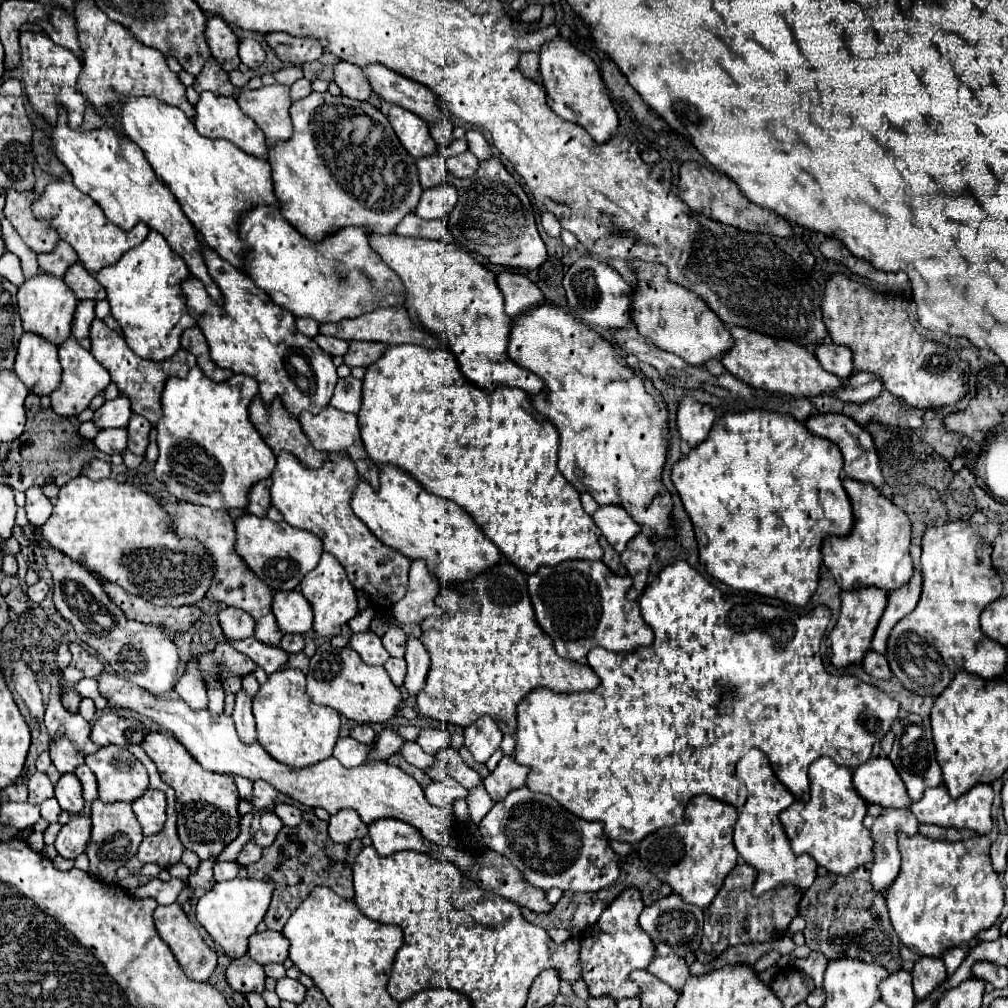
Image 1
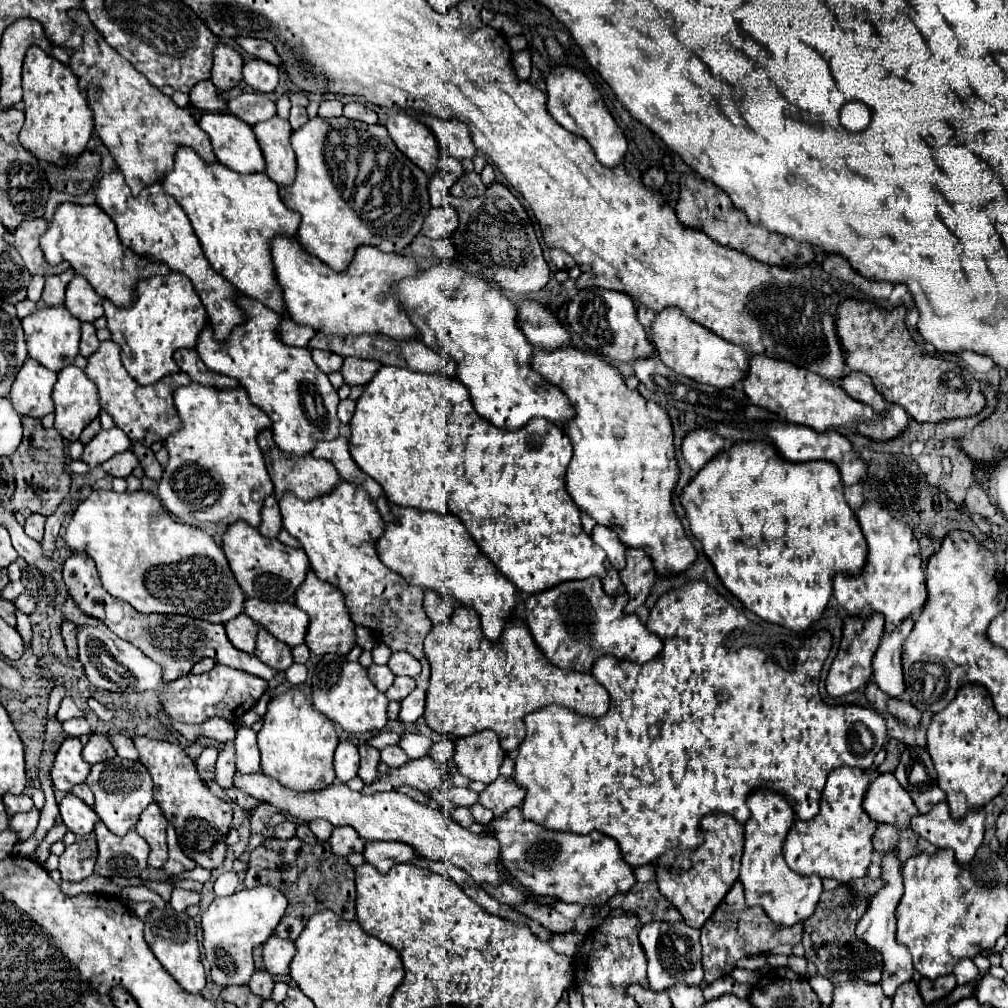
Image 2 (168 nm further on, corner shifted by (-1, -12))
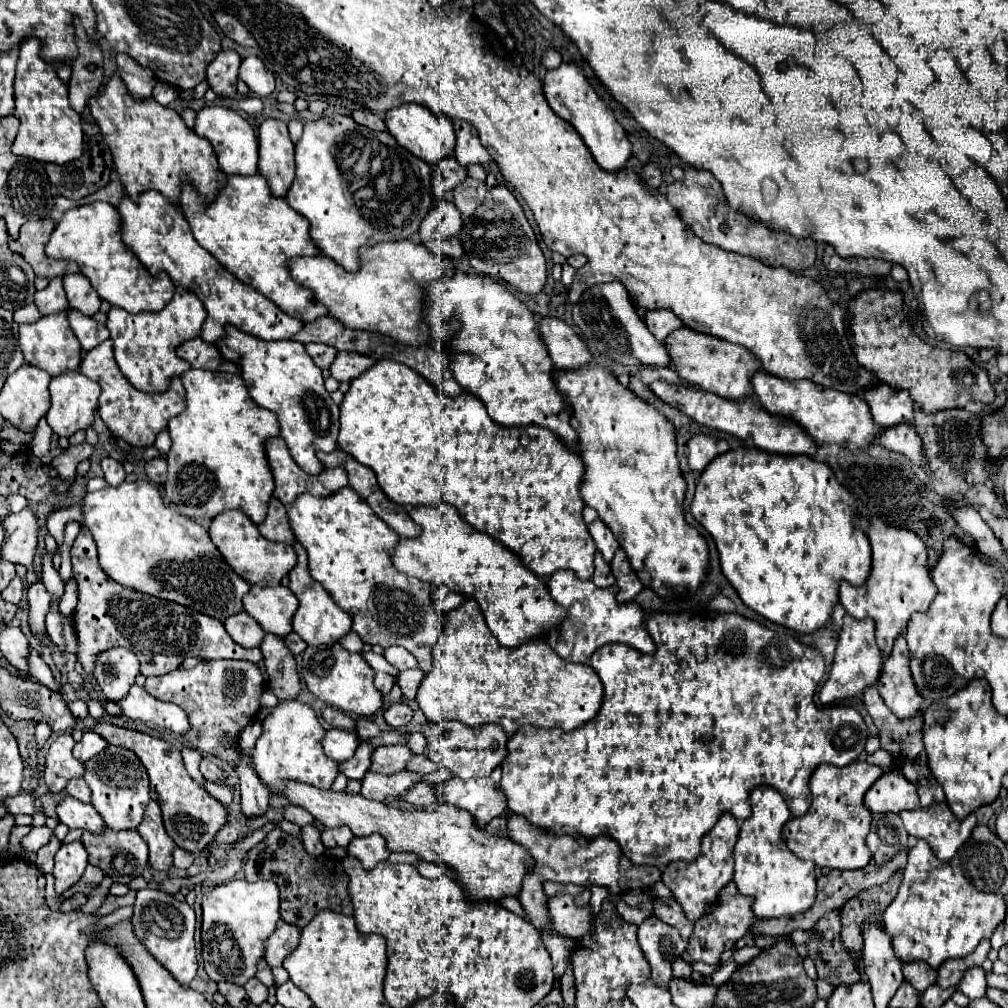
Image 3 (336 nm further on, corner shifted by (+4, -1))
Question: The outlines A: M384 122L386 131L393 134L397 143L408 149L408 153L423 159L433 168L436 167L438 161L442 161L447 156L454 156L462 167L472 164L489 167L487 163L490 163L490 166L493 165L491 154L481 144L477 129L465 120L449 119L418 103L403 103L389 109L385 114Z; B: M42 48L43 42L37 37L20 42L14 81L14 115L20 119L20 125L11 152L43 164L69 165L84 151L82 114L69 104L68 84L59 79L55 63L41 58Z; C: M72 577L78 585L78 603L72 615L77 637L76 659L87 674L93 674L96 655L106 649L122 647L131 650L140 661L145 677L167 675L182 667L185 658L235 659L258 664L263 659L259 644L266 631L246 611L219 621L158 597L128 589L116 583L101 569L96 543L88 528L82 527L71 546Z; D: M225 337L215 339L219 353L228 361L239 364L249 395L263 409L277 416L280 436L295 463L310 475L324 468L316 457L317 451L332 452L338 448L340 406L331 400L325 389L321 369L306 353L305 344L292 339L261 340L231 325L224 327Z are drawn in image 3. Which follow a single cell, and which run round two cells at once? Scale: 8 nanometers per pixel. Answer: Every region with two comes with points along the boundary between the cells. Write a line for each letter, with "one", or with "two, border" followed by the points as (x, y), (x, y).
A: two, border (452, 120), (455, 135), (452, 148), (453, 155)
B: one
C: two, border (224, 622), (223, 626), (226, 632), (236, 642), (245, 647), (256, 646), (258, 648)
D: one

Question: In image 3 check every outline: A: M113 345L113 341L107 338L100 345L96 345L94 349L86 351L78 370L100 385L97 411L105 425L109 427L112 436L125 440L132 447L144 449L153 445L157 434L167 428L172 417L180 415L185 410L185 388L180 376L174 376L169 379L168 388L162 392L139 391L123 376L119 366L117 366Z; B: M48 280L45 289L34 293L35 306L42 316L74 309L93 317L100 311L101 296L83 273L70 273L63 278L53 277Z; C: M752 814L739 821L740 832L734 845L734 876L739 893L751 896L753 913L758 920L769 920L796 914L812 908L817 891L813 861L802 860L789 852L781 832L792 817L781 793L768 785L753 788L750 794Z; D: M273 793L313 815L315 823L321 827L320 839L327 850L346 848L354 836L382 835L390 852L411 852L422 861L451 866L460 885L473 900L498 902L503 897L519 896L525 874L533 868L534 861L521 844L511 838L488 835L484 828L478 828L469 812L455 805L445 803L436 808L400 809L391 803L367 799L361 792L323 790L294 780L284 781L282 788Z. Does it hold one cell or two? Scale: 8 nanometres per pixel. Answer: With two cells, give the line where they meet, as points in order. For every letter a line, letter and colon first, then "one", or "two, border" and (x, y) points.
A: one
B: two, border (62, 278), (63, 290), (69, 308)
C: one
D: two, border (321, 827), (323, 825), (338, 826), (344, 824), (354, 835)

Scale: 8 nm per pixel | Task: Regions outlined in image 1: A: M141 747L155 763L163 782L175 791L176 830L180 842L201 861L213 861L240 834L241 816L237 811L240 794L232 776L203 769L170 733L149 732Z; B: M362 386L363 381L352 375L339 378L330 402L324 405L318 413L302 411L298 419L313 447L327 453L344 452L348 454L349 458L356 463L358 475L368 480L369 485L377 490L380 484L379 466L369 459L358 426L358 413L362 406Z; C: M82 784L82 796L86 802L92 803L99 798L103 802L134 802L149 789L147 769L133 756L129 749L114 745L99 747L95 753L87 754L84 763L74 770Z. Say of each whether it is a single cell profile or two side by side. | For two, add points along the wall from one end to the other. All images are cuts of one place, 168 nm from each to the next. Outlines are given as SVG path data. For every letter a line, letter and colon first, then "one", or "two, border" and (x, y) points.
A: one
B: two, border (327, 403), (342, 410), (357, 415)
C: two, border (84, 762), (96, 777), (98, 797)

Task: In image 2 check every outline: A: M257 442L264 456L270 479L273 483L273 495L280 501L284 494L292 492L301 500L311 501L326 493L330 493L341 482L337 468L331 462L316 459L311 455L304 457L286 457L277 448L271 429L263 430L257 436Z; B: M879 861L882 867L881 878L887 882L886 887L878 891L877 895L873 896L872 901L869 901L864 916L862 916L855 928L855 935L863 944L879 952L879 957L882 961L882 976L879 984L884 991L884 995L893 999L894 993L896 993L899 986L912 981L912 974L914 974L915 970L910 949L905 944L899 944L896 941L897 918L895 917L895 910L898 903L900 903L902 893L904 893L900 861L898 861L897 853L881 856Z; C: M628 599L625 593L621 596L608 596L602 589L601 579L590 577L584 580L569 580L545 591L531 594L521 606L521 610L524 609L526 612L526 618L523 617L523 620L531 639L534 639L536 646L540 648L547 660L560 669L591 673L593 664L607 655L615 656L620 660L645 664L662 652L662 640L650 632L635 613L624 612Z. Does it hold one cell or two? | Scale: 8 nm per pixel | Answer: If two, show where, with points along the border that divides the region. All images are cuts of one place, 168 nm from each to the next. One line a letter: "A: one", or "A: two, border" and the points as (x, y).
A: one
B: one
C: one

